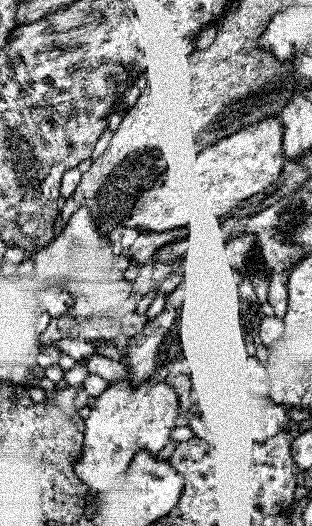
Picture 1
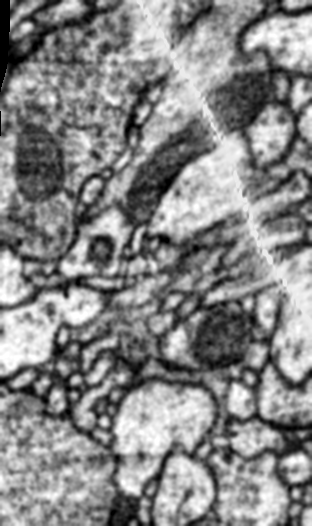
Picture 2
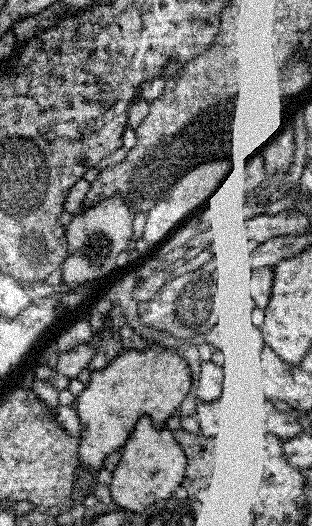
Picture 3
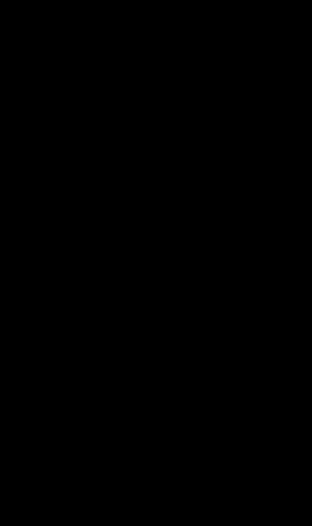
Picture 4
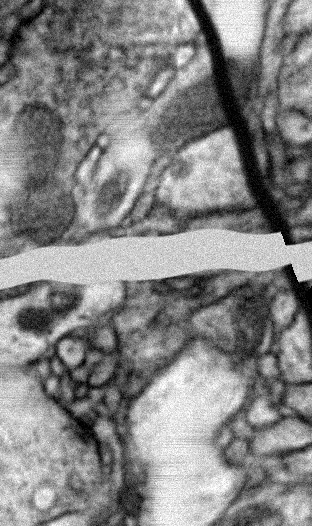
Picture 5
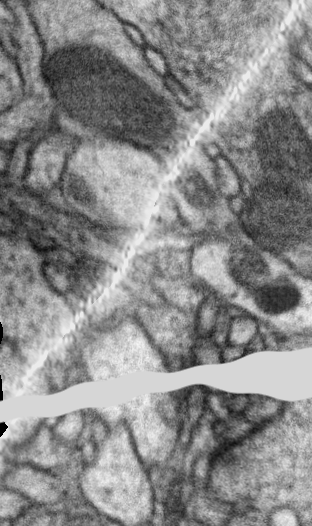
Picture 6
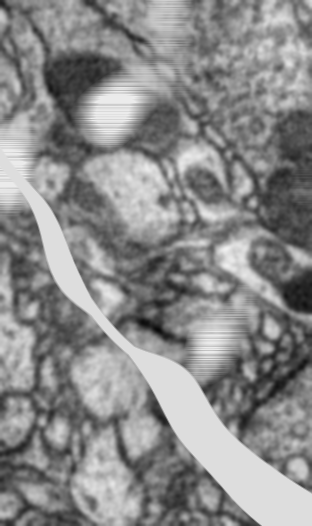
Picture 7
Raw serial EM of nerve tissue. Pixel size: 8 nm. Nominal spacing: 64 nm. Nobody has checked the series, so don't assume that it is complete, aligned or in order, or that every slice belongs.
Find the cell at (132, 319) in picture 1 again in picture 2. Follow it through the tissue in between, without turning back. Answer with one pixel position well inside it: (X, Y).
(160, 323)

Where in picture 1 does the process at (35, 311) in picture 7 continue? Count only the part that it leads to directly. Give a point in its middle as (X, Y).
(278, 297)

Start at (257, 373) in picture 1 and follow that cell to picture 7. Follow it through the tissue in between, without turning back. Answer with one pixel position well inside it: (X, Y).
(56, 435)

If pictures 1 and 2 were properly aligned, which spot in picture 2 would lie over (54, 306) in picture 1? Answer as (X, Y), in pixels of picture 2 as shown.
(74, 311)

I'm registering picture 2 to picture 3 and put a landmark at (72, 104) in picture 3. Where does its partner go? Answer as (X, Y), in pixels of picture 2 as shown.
(82, 104)

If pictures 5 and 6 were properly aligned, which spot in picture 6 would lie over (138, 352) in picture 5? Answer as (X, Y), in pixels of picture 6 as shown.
(176, 335)

